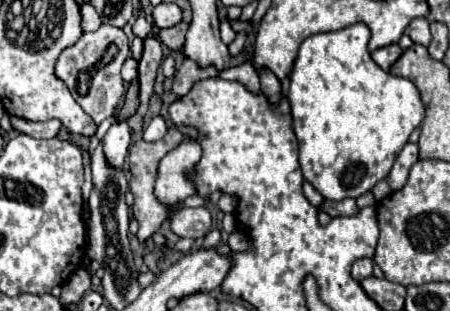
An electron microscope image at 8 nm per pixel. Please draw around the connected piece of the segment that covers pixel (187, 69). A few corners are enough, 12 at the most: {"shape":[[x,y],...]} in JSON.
{"shape":[[185,58],[173,78],[173,92],[187,94],[197,80],[217,76]]}

